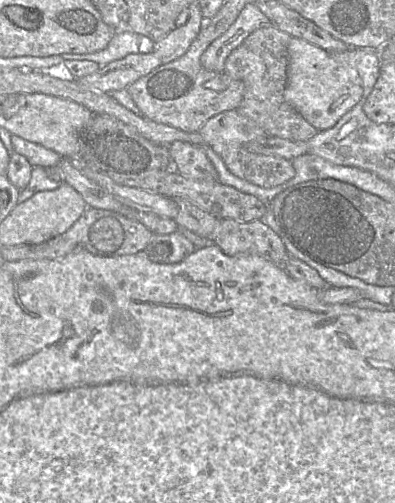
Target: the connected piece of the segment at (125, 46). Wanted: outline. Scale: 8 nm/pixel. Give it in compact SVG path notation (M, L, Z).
M125 27L123 30L116 30L108 45L100 51L83 54L63 53L58 55L64 58L64 60L94 61L100 67L122 59L129 54L139 53L139 49L140 36Z

